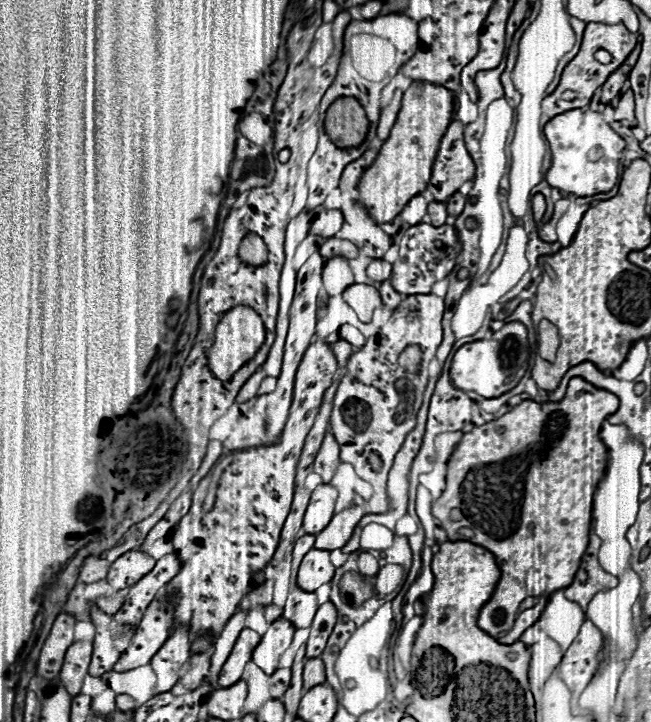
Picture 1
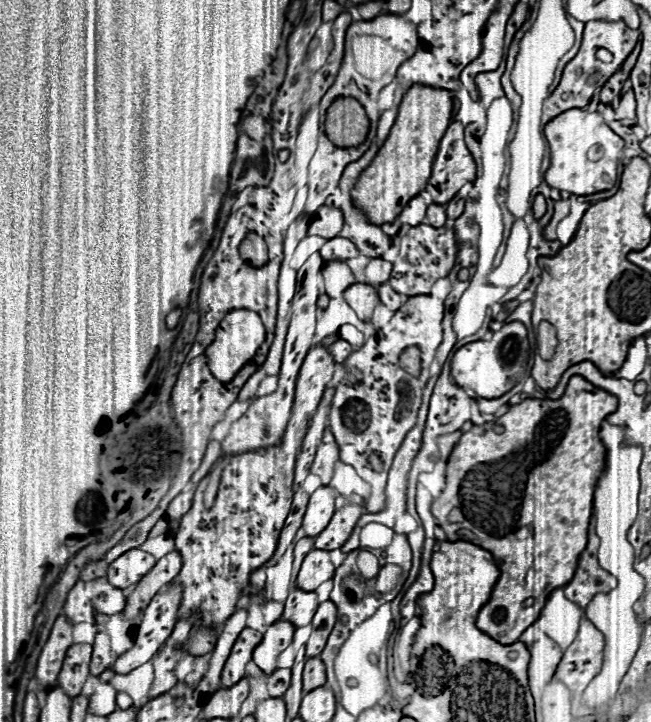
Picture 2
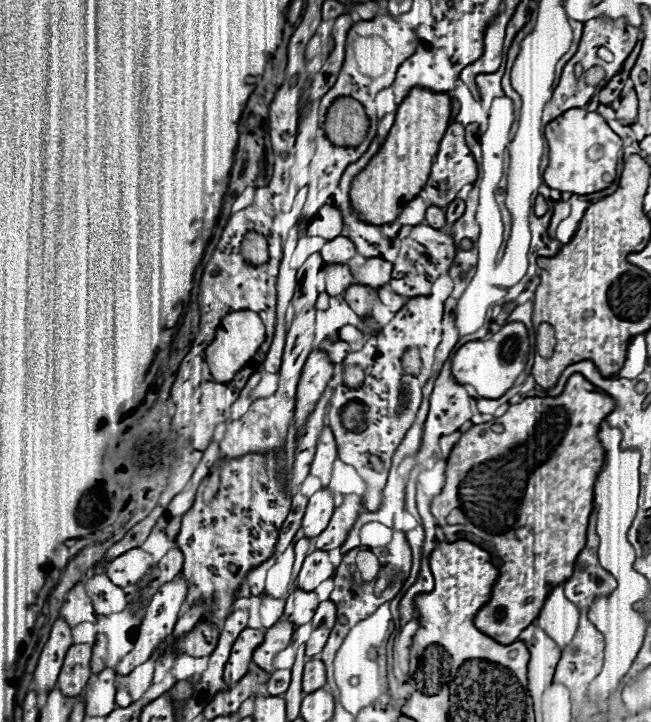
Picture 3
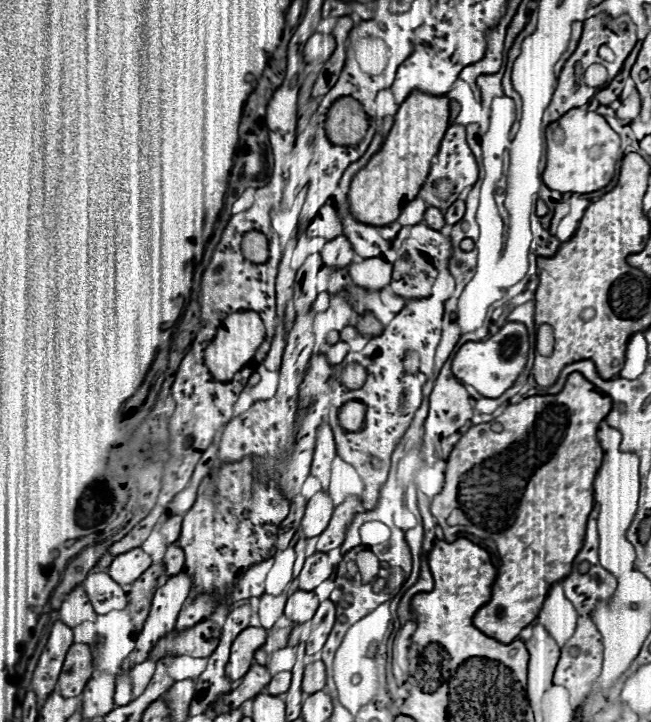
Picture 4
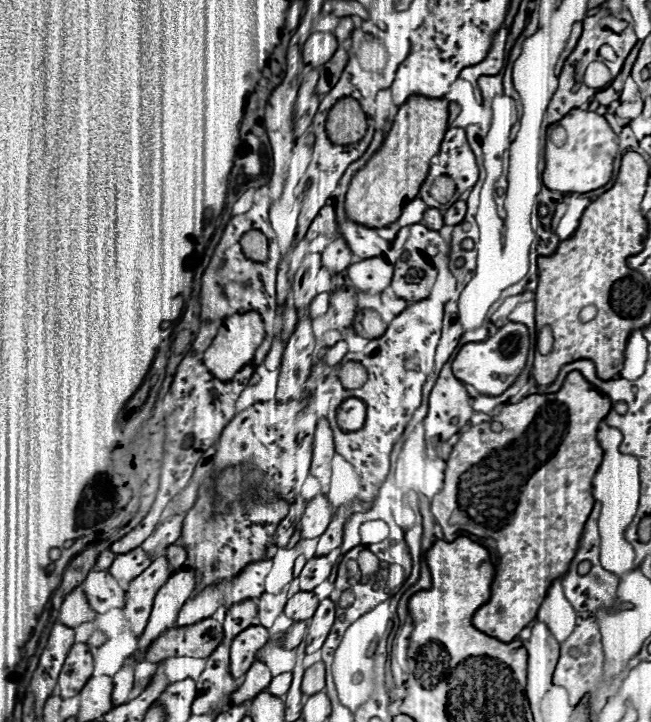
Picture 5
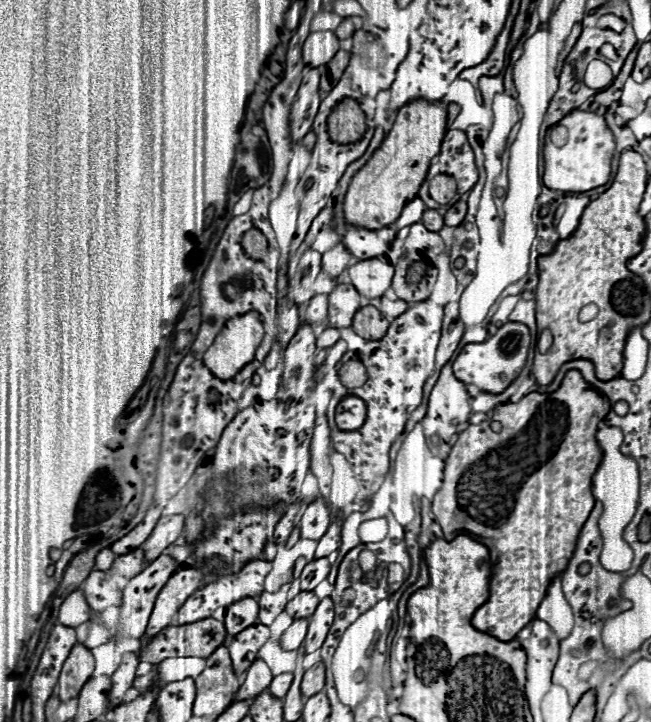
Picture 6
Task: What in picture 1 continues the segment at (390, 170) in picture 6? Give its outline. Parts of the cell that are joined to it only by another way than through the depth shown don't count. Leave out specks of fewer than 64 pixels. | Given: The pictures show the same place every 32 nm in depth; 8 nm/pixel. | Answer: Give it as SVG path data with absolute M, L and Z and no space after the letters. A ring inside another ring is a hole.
M412 82L410 88L404 92L402 106L388 140L382 144L376 160L364 170L356 186L358 202L366 208L374 222L392 222L416 194L426 190L440 138L452 122L452 108L454 96L446 88Z

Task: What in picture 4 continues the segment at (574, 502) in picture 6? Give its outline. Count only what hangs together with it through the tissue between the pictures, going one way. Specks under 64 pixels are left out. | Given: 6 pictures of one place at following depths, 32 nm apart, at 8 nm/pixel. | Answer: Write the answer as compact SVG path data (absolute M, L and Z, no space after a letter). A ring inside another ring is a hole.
M572 372L562 392L546 396L530 396L524 398L520 404L508 404L508 408L496 418L496 422L504 424L502 432L492 432L490 422L472 426L468 432L462 434L462 438L454 446L446 466L444 490L432 500L432 514L444 528L446 542L456 540L460 532L466 532L480 538L478 542L492 554L498 576L492 586L490 602L484 604L474 616L474 626L502 644L510 644L520 634L522 628L526 628L532 620L536 620L550 586L556 580L568 576L572 560L580 550L586 520L594 506L592 482L602 464L604 454L604 450L596 440L596 432L598 424L612 410L612 400L592 388L594 384L584 380L580 372ZM512 444L520 444L520 488L516 488L516 484L508 484L508 488L504 488L504 484L500 484L500 488L496 488L496 484L488 484L488 492L484 492L484 484L480 484L480 492L472 492L472 488L468 488L468 472L472 472L476 464L484 464L486 458L496 456L496 452L506 452ZM458 506L460 506L460 526L448 526L446 520Z

